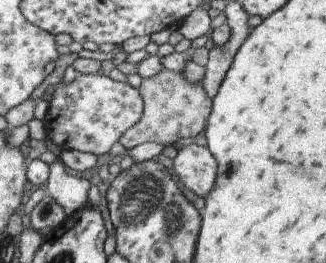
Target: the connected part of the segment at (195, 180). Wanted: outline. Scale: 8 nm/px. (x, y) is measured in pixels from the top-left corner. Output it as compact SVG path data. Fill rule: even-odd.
M194 143L182 145L172 159L172 168L178 181L198 197L206 197L216 179L216 161L204 146Z

